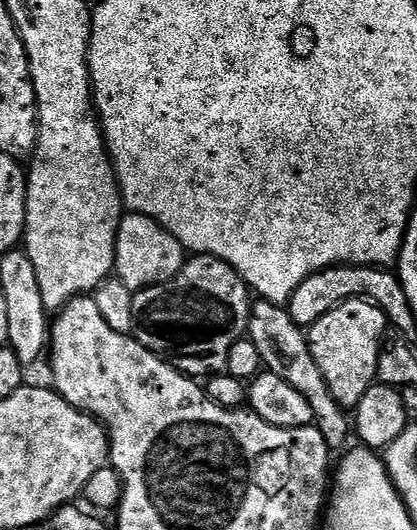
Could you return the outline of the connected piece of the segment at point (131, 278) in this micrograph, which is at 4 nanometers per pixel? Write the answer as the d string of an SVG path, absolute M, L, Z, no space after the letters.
M129 213L122 218L117 230L113 265L115 278L123 281L127 289L136 293L142 291L144 287L154 287L171 281L183 269L186 258L187 252L183 244L151 217Z

